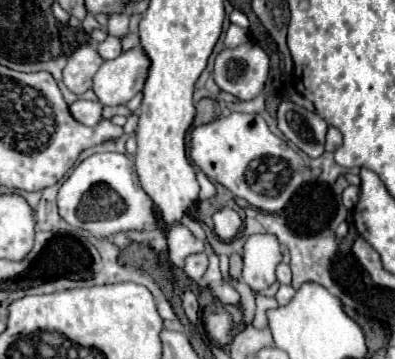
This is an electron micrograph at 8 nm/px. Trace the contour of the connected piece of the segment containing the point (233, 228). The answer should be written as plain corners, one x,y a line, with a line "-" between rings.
221,208
213,214
213,232
219,240
223,242
229,242
229,240
235,240
239,238
241,234
241,228
243,228
243,222
241,222
241,216
231,210
231,208

